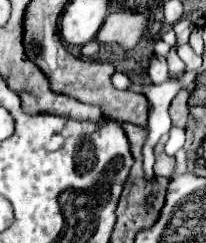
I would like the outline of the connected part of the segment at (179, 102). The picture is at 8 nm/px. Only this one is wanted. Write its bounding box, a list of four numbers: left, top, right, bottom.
[170,89,188,129]

